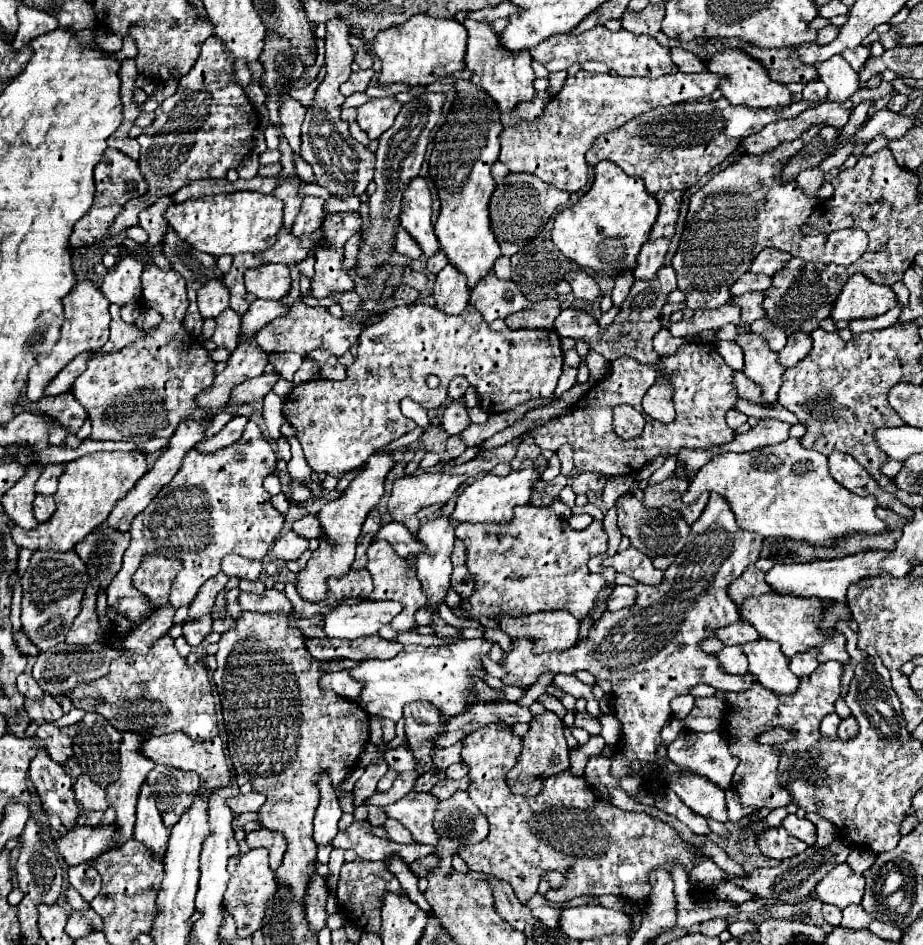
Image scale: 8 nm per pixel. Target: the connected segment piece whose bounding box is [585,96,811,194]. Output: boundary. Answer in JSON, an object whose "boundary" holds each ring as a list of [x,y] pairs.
{"boundary":[[[725,96],[719,100],[653,108],[641,116],[635,116],[635,120],[625,122],[621,128],[617,128],[617,132],[599,136],[585,154],[585,160],[591,166],[601,160],[615,162],[619,168],[623,168],[623,172],[643,178],[649,194],[659,190],[683,192],[695,186],[707,172],[733,154],[745,136],[757,134],[761,128],[765,128],[765,124],[795,118],[807,108],[811,108],[811,104],[801,100],[789,104],[789,108],[781,108],[781,112],[765,112],[765,108],[753,110],[745,106],[733,106],[729,100],[725,100]]]}

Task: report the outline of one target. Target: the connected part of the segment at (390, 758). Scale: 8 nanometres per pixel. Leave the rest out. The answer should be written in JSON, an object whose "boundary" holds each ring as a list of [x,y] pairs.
{"boundary":[[[399,749],[399,757],[397,757],[396,754],[398,753],[394,750],[387,751],[384,754],[384,759],[388,763],[390,769],[395,770],[398,773],[415,770],[415,759],[410,750]]]}

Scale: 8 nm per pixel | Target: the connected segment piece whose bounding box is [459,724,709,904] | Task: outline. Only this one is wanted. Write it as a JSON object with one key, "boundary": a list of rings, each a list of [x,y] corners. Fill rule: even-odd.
{"boundary":[[[489,724],[469,736],[463,738],[463,762],[471,768],[469,778],[469,796],[477,804],[477,808],[487,816],[491,832],[489,836],[473,846],[465,846],[459,850],[459,856],[467,862],[469,870],[491,874],[499,880],[505,880],[513,886],[517,898],[525,904],[535,892],[541,876],[545,872],[559,872],[565,876],[565,884],[561,888],[551,888],[547,892],[547,900],[551,902],[567,902],[575,896],[603,896],[613,894],[637,904],[645,904],[651,896],[651,884],[649,874],[655,868],[665,868],[667,872],[673,870],[673,866],[685,868],[689,874],[695,868],[697,858],[709,858],[701,848],[695,844],[683,840],[677,830],[671,824],[661,822],[659,818],[653,818],[649,814],[637,814],[637,812],[623,812],[617,806],[601,800],[593,794],[585,778],[573,776],[569,770],[561,772],[557,776],[545,778],[543,792],[537,798],[525,798],[517,796],[507,788],[505,774],[515,766],[517,756],[521,752],[521,738],[513,734],[513,730],[505,724]]]}

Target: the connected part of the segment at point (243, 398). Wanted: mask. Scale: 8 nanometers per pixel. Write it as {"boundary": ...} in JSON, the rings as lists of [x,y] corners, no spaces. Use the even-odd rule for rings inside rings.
{"boundary":[[[277,370],[265,372],[265,374],[257,376],[257,378],[249,378],[243,384],[235,386],[235,390],[231,394],[231,402],[233,404],[243,404],[243,402],[255,402],[259,398],[265,398],[273,390],[277,380],[279,380]]]}

